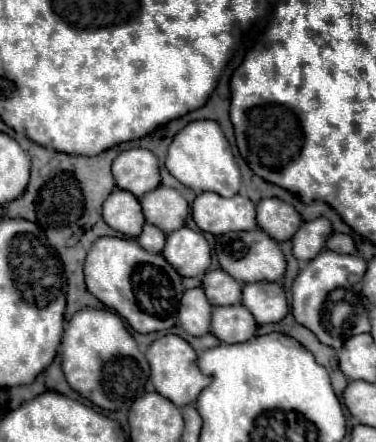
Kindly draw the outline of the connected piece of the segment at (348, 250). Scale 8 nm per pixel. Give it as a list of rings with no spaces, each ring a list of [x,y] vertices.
[[[333,234],[327,242],[327,248],[333,252],[339,252],[339,254],[353,254],[355,252],[353,238],[347,234]]]

